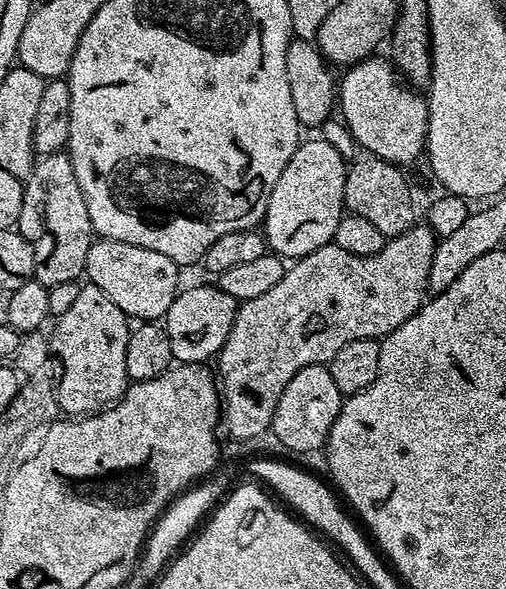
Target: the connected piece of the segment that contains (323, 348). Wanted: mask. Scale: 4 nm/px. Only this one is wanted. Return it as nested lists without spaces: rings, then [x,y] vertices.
[[[427,223],[413,224],[412,228],[407,229],[404,233],[400,233],[396,237],[387,238],[380,250],[374,255],[366,255],[365,257],[362,255],[350,255],[350,251],[342,251],[342,247],[338,247],[335,243],[329,243],[318,247],[318,251],[310,251],[310,255],[293,260],[285,268],[282,279],[278,279],[276,286],[270,287],[270,291],[258,295],[258,299],[250,299],[243,302],[237,308],[234,327],[230,327],[230,335],[226,335],[226,343],[221,347],[218,354],[218,362],[220,361],[218,388],[223,405],[222,421],[225,426],[228,424],[229,435],[237,437],[240,441],[252,441],[255,437],[262,436],[263,433],[267,434],[272,427],[274,407],[278,407],[278,399],[282,397],[282,391],[286,391],[286,383],[290,383],[290,379],[294,379],[294,375],[298,375],[298,371],[302,371],[302,367],[327,365],[328,362],[334,359],[334,355],[338,355],[338,351],[342,351],[342,347],[346,347],[348,341],[370,339],[371,337],[383,339],[389,333],[393,333],[398,327],[402,327],[402,323],[406,323],[406,319],[410,319],[410,315],[417,313],[426,300],[430,263],[434,259],[437,244],[438,238]]]

